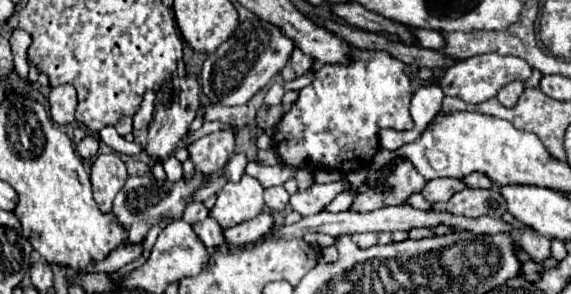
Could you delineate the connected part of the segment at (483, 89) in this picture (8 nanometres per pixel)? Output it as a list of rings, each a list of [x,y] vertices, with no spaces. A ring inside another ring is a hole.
[[[487,53],[487,55],[477,55],[471,59],[465,59],[465,61],[453,65],[451,69],[447,69],[439,87],[443,87],[445,95],[459,97],[467,103],[483,103],[487,99],[497,97],[497,93],[503,85],[507,85],[511,81],[527,81],[529,77],[531,77],[531,67],[523,59],[511,57],[511,55],[503,57],[497,53]]]

